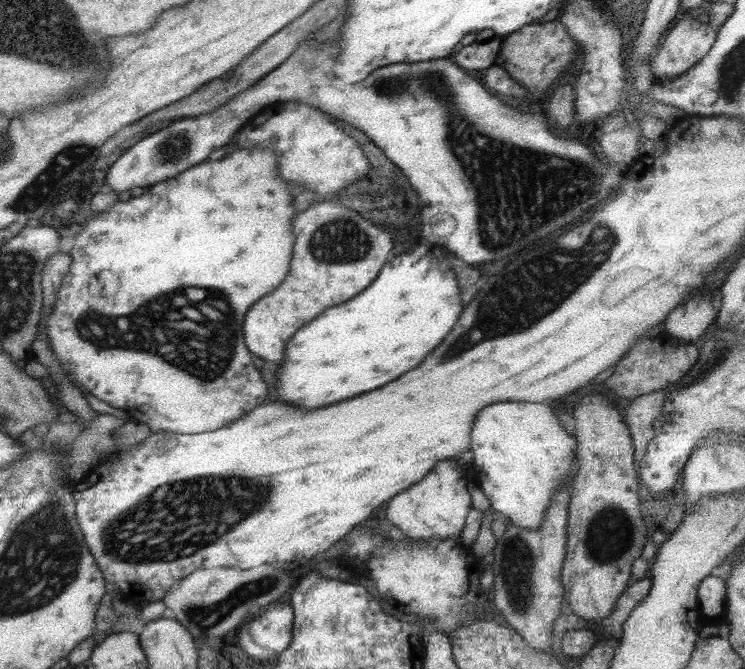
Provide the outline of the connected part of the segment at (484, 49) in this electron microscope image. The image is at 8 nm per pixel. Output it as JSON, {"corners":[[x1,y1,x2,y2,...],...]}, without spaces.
{"corners":[[495,36,487,42,473,41,466,46,458,46,455,50,455,62,463,70,479,70,489,68,495,55,499,52,501,36]]}

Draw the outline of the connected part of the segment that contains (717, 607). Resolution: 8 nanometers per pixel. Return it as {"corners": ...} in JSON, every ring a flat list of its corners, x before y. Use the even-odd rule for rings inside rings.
{"corners":[[706,576,697,588,698,609,701,615,714,617,724,613,726,584,719,577]]}

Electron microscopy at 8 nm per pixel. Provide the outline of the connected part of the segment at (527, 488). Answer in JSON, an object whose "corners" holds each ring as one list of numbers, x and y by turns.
{"corners":[[523,402,491,404,479,412,471,428,470,450,473,453,473,468,477,470,475,476,478,487,483,491,494,511,507,516,508,522,513,526,525,530,540,527,551,497,560,484,570,490,577,467,575,449,576,438,563,429,555,412,545,404,523,404]]}

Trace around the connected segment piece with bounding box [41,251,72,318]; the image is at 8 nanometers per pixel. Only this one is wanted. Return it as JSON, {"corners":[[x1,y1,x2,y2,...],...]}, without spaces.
{"corners":[[62,252,53,253,47,262,43,265,41,286,42,290,42,308,41,316,45,318,47,312,51,312,52,304,55,304,56,294,59,290,59,284,61,284,61,278,67,274,69,270,69,264,71,264,72,258,70,255,63,254]]}

